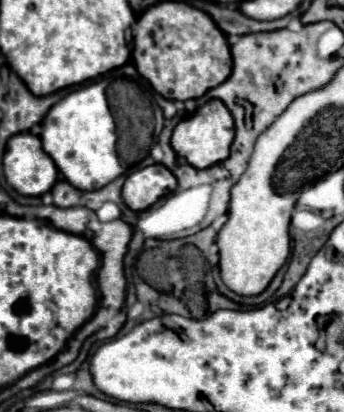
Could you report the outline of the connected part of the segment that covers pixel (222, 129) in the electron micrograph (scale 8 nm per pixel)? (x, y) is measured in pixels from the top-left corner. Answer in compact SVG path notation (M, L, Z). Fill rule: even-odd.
M214 98L174 128L172 148L178 156L186 158L188 164L192 164L194 168L210 168L230 156L232 140L234 140L234 118L224 106L224 102Z

